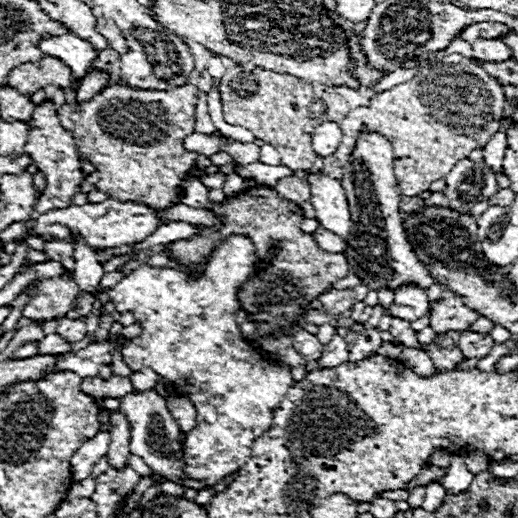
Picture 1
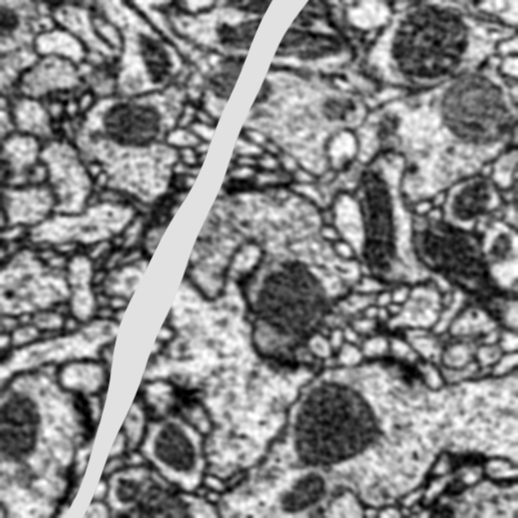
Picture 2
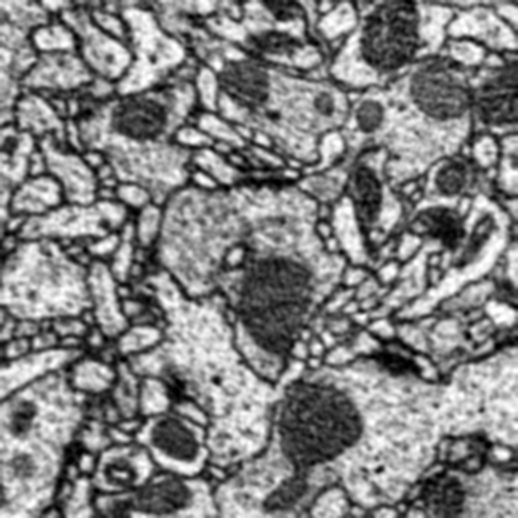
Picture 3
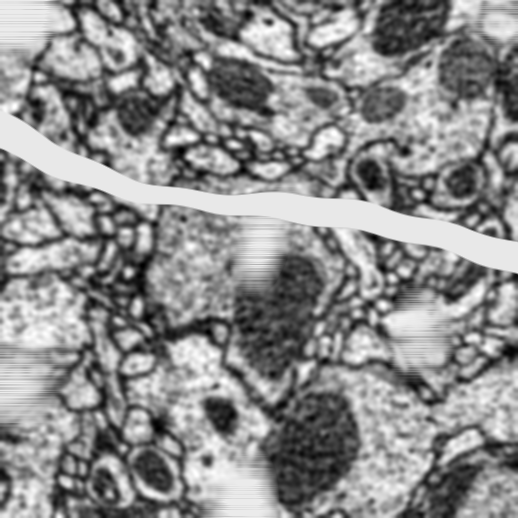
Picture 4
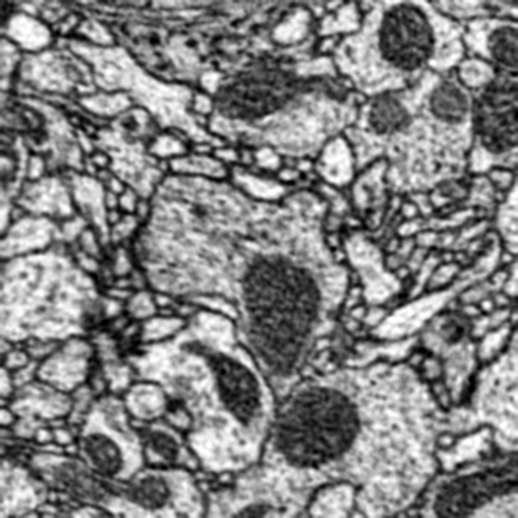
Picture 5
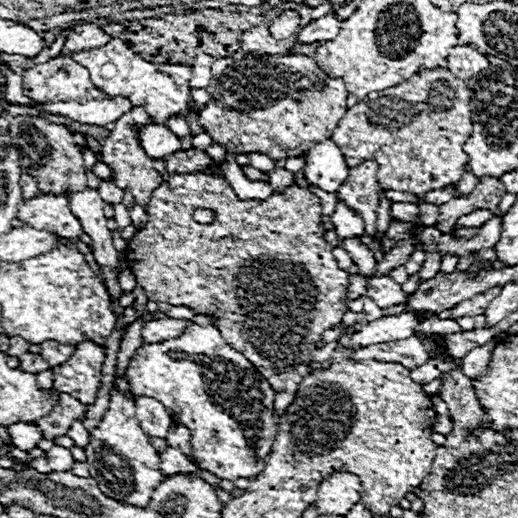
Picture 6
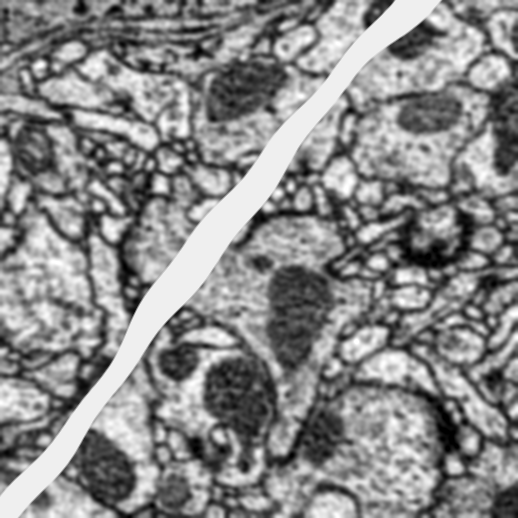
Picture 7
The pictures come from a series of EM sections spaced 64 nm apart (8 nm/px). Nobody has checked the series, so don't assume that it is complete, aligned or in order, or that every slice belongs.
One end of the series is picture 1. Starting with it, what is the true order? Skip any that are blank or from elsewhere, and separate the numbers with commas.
1, 2, 3, 4, 5, 6, 7

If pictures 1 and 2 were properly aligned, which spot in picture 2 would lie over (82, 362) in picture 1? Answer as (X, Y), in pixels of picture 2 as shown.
(62, 350)

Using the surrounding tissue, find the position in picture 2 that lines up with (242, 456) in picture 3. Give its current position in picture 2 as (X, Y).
(246, 463)

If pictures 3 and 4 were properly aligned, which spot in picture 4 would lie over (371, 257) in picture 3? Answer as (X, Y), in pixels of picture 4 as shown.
(369, 261)

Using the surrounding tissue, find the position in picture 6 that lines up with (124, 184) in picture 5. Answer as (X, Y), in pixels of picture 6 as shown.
(124, 192)

